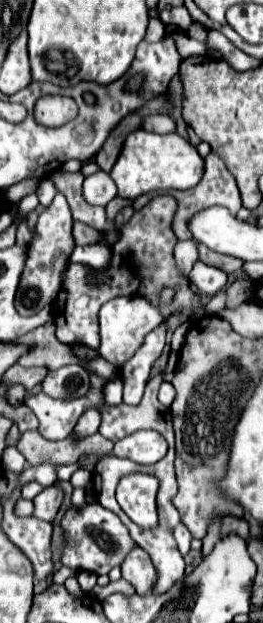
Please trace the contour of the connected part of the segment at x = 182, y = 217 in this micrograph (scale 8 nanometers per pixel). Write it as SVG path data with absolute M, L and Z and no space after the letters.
M210 152L206 158L206 172L204 172L204 178L200 180L198 186L194 186L192 190L170 190L166 194L172 194L172 198L176 198L178 202L178 210L174 214L174 220L172 220L172 230L176 234L178 240L194 240L192 238L192 232L188 232L188 222L194 214L198 214L200 210L206 210L210 206L224 206L232 212L232 216L238 214L238 210L242 208L242 200L240 200L240 192L238 192L238 186L236 186L236 180L232 176L232 172L228 172L228 166L226 162L216 154L216 152Z

